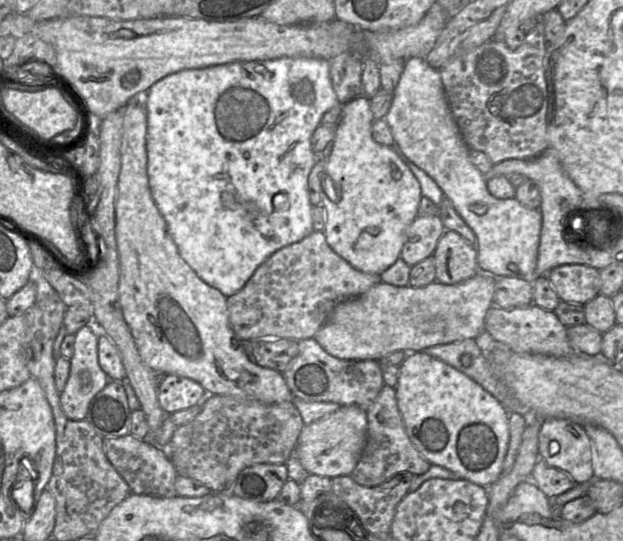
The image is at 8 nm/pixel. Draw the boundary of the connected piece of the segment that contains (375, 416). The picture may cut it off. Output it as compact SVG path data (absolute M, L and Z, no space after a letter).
M384 384L376 400L366 411L368 424L365 447L355 469L350 474L356 483L365 487L374 487L401 472L410 472L417 476L429 470L431 464L420 455L406 433L404 422L397 406L395 388Z

